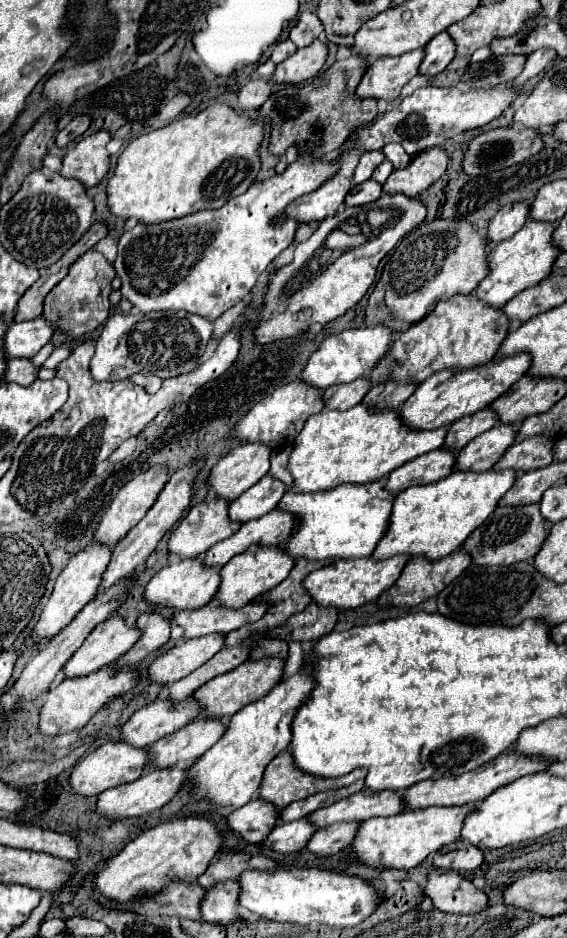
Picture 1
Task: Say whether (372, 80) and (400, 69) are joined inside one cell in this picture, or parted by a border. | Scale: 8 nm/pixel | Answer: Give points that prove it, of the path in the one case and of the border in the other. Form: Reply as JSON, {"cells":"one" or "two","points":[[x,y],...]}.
{"cells":"one","points":[[386,73]]}

